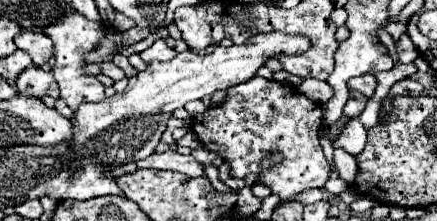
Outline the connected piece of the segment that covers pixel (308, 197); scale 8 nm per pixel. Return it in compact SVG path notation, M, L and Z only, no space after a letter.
M318 188L318 190L304 190L302 194L298 194L298 196L294 196L294 198L288 198L288 200L280 200L280 204L292 202L292 200L298 200L298 202L302 202L302 204L312 204L312 202L322 200L322 198L324 198L324 194L322 194L322 190Z

